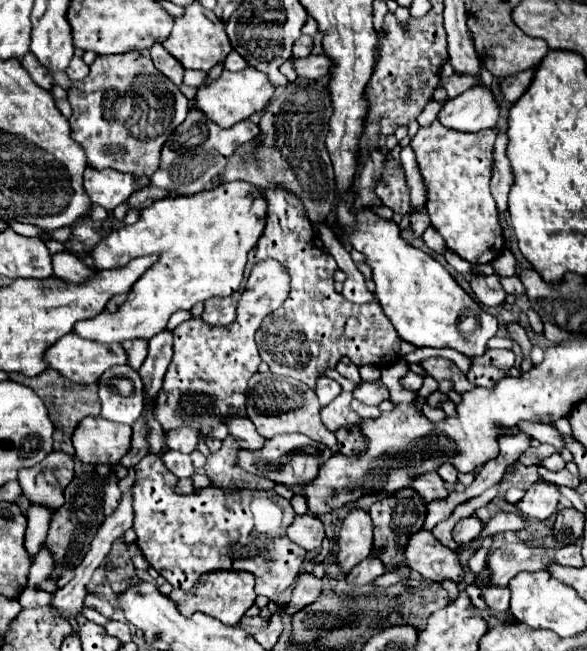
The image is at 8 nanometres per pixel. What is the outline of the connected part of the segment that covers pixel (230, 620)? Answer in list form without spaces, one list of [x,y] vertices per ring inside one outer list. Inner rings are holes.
[[[219,570],[219,572],[207,572],[199,578],[199,584],[195,584],[195,588],[191,588],[191,592],[183,592],[179,588],[175,588],[169,598],[173,602],[179,604],[181,614],[191,616],[195,610],[209,614],[217,620],[221,620],[223,624],[237,624],[245,610],[255,602],[257,594],[253,592],[255,586],[255,576],[251,576],[251,572],[227,572],[227,570]]]

